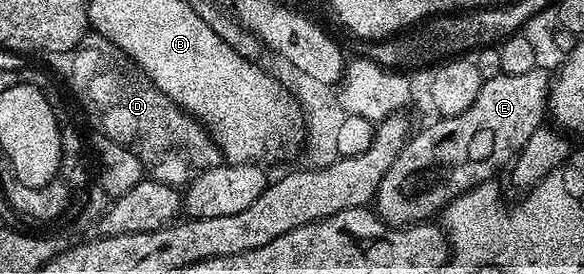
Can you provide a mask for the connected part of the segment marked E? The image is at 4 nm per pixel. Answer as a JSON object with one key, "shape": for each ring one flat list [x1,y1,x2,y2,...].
{"shape":[[538,66,527,70,527,74,502,74,486,80,475,102,463,113,455,117,442,116,435,119,434,124,427,125,422,132,414,131,405,141,399,158,391,162,391,170,383,174,383,182,379,182,375,197,377,215,393,228,408,228,429,222,434,219,436,212,437,215,444,213,445,208,462,192,469,192,478,184,492,181,493,175,516,157,527,138,531,138,531,134,535,134,535,130,546,123,551,76,543,68]]}

